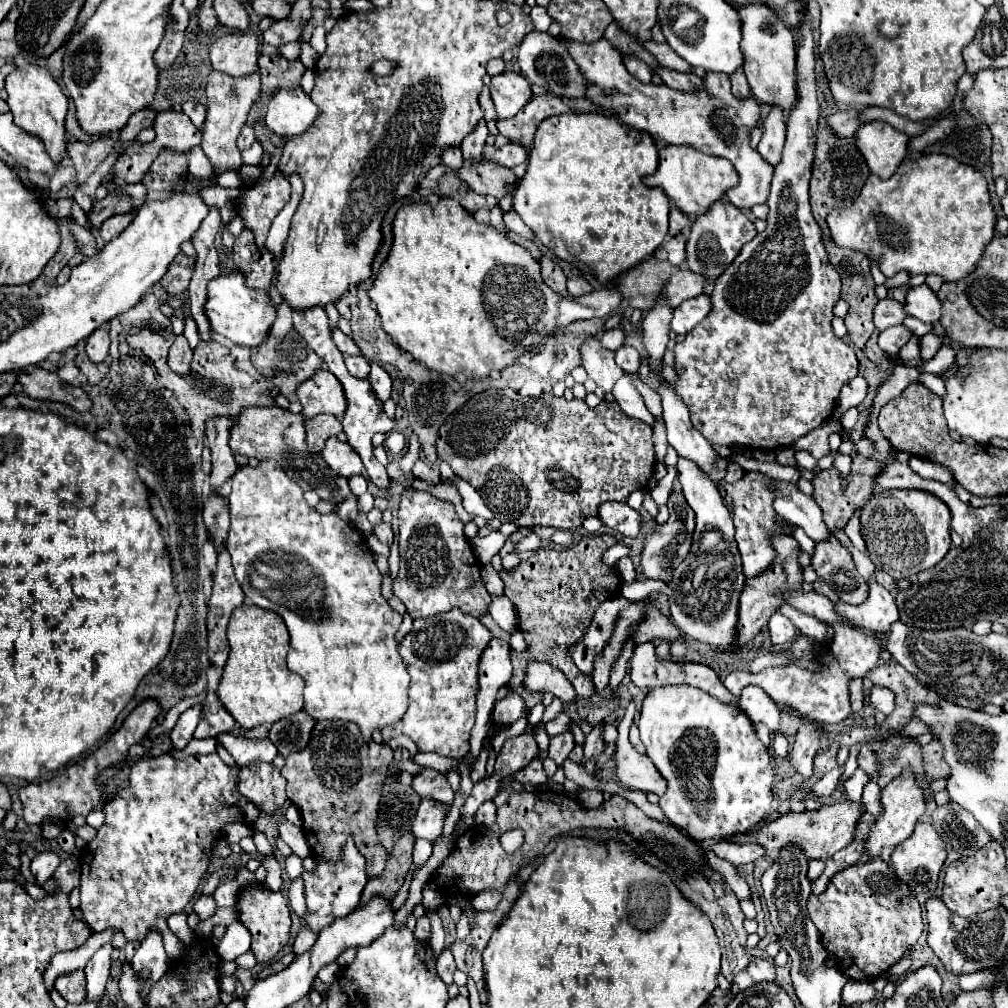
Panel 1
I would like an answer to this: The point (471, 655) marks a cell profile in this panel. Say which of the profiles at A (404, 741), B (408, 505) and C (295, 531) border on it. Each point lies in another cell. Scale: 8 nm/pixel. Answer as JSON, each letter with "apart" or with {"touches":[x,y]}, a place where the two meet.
{"A":{"touches":[408,737]},"B":{"touches":[448,611]},"C":{"touches":[408,686]}}

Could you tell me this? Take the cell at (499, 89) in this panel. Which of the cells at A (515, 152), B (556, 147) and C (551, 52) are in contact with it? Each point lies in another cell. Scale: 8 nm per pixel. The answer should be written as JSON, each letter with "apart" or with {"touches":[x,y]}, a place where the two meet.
{"A":"apart","B":"apart","C":{"touches":[525,77]}}

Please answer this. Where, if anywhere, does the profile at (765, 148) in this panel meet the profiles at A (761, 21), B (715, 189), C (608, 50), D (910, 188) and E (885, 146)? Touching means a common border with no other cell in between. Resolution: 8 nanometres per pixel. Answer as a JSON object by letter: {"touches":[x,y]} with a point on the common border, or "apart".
{"A":{"touches":[781,108]},"B":"apart","C":{"touches":[764,158]},"D":"apart","E":"apart"}

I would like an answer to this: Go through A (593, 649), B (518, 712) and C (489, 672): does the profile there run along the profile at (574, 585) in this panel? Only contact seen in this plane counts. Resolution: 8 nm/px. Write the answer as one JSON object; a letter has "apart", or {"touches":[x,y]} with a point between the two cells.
{"A":{"touches":[582,637]},"B":{"touches":[520,697]},"C":{"touches":[511,667]}}

